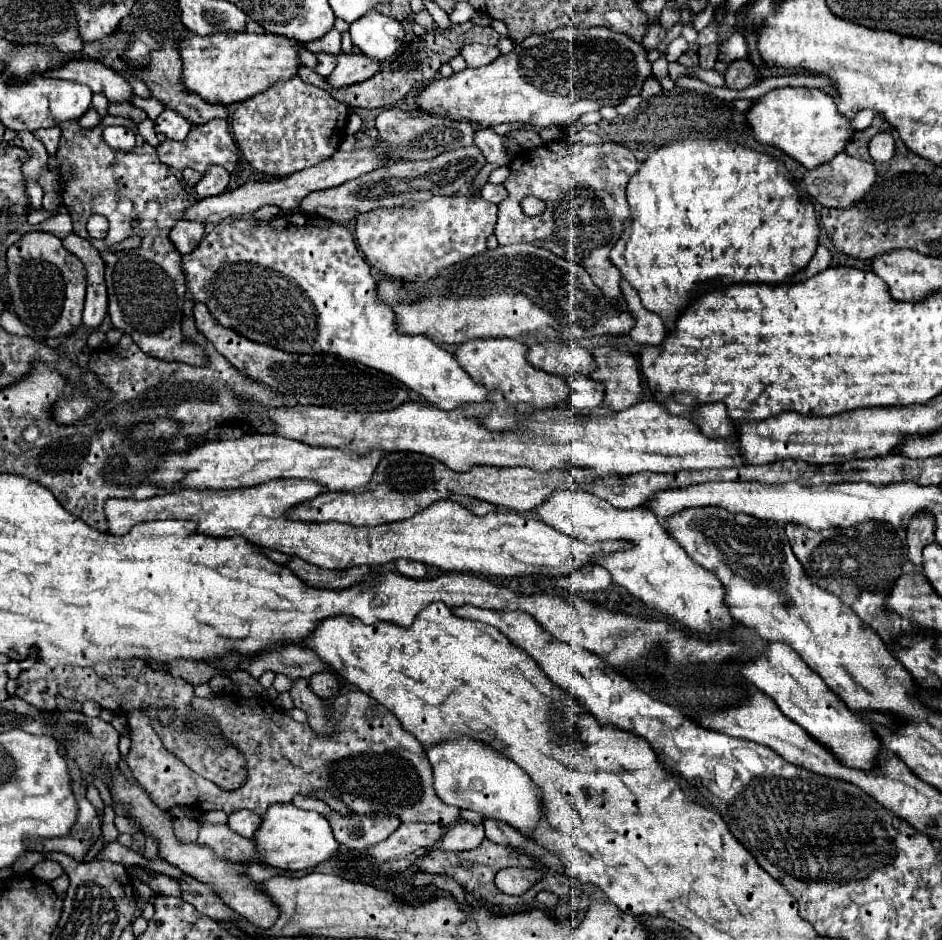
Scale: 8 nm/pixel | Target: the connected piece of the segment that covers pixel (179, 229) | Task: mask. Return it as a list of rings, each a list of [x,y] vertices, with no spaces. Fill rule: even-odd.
[[[179,220],[169,236],[171,236],[175,248],[181,254],[187,254],[187,252],[193,252],[193,248],[197,248],[197,244],[203,240],[203,232],[205,232],[203,224],[189,222],[189,220]]]

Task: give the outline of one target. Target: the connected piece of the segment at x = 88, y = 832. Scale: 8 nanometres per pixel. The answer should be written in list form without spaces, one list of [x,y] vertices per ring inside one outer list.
[[[73,782],[71,788],[73,788],[77,808],[81,810],[81,814],[77,816],[77,822],[73,824],[69,836],[61,836],[57,840],[33,840],[33,844],[29,844],[29,850],[37,850],[37,852],[55,850],[55,852],[63,852],[75,860],[83,860],[83,856],[101,836],[101,818],[95,812],[95,808],[87,802],[83,784]]]

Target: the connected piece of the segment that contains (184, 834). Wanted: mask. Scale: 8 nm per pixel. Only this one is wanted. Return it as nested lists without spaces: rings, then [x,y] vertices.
[[[177,818],[173,822],[173,828],[177,832],[177,838],[181,842],[195,842],[199,834],[199,822],[195,818]]]

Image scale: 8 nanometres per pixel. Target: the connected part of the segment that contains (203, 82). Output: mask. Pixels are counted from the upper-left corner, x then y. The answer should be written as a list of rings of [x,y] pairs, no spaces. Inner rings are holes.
[[[211,34],[187,36],[179,44],[183,84],[211,104],[235,104],[261,94],[277,80],[291,80],[301,66],[299,42],[275,34]]]

